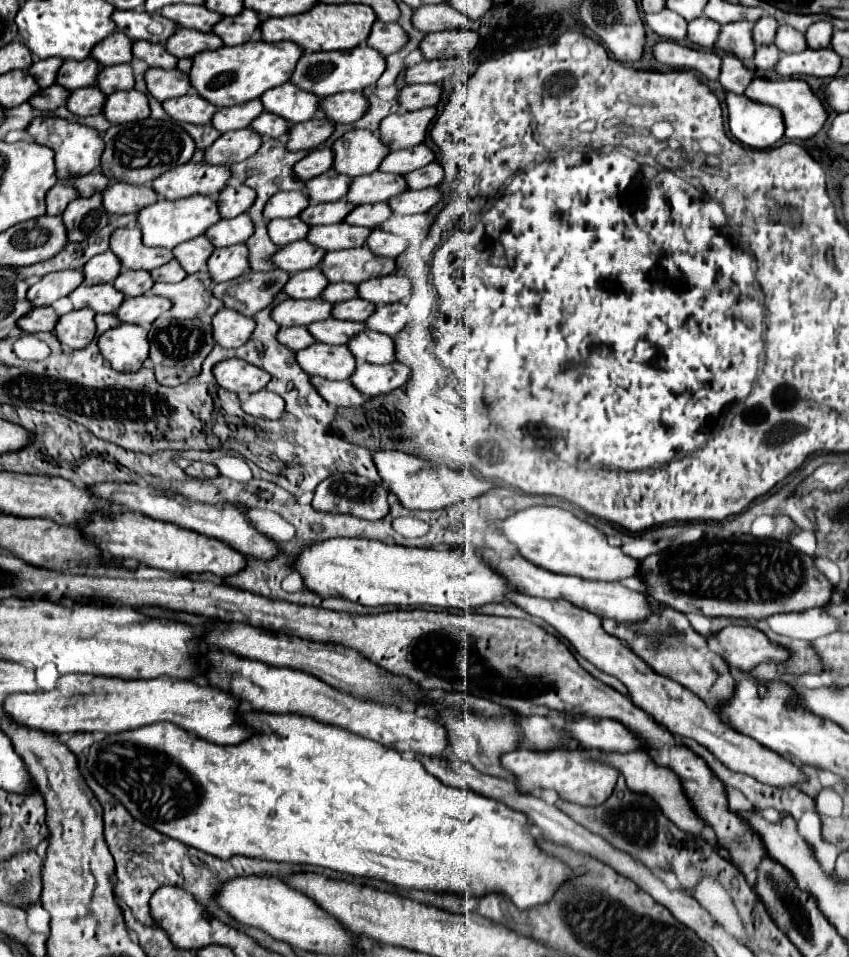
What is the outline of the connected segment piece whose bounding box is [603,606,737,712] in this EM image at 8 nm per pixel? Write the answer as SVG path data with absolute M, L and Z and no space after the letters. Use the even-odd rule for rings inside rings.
M657 606L655 616L637 626L623 626L613 620L603 620L603 628L607 634L613 634L615 638L631 642L633 652L639 658L643 658L659 674L695 692L715 712L717 708L721 708L721 700L729 700L729 696L733 696L733 688L737 684L729 672L729 664L725 664L725 660L721 660L719 654L709 650L707 638L703 638L691 628L685 614L667 606Z

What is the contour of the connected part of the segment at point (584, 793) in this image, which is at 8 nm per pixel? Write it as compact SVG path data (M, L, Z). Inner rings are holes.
M517 748L511 750L509 754L501 754L501 766L515 776L515 784L521 792L529 794L535 788L541 790L555 790L561 800L575 802L581 806L597 806L603 804L617 782L619 772L607 764L599 764L597 760L587 758L581 752L533 752L527 748Z

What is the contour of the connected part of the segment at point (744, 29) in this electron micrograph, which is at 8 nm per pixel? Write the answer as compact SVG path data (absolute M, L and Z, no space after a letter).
M743 20L743 22L731 22L731 24L723 26L715 48L721 52L733 54L739 60L751 60L753 52L755 52L753 24Z

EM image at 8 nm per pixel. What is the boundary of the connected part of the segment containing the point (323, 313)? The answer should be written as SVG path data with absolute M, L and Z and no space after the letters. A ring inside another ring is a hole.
M323 298L315 300L285 300L277 308L273 308L273 320L279 326L309 326L319 320L327 320L331 316L333 304Z

